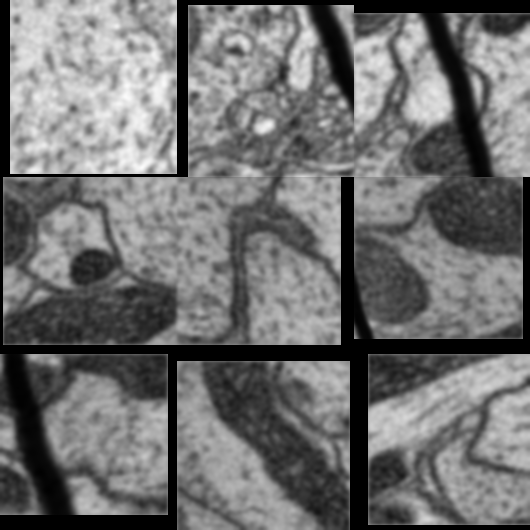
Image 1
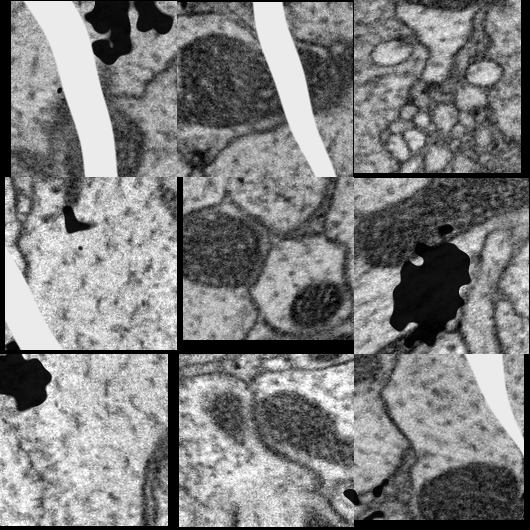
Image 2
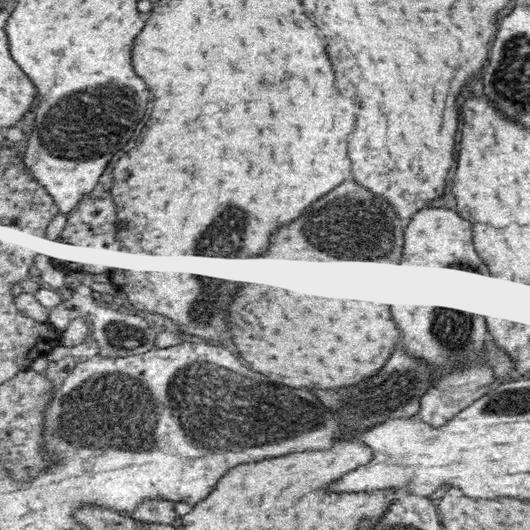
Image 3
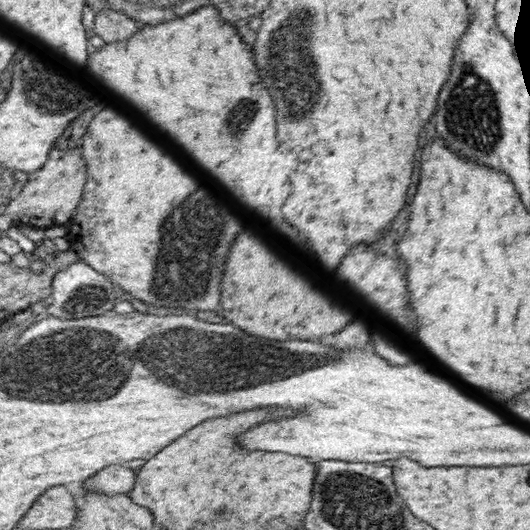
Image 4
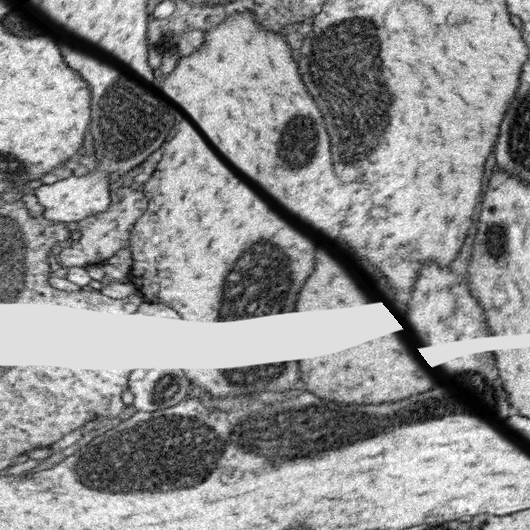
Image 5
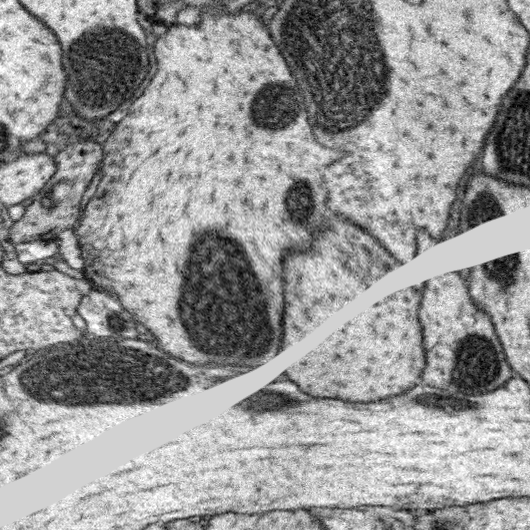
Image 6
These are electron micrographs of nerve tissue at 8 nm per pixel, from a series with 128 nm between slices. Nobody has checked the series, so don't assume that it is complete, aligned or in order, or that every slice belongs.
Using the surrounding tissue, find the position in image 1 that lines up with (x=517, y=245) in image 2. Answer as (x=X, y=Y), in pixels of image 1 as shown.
(x=468, y=400)

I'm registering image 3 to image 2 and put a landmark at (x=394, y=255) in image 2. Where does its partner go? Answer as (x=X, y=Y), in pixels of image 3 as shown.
(x=346, y=425)

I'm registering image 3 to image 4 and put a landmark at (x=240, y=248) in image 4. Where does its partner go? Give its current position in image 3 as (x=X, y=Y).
(x=264, y=305)

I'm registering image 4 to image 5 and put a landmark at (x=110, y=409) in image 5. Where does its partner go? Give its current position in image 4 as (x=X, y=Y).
(x=29, y=317)

